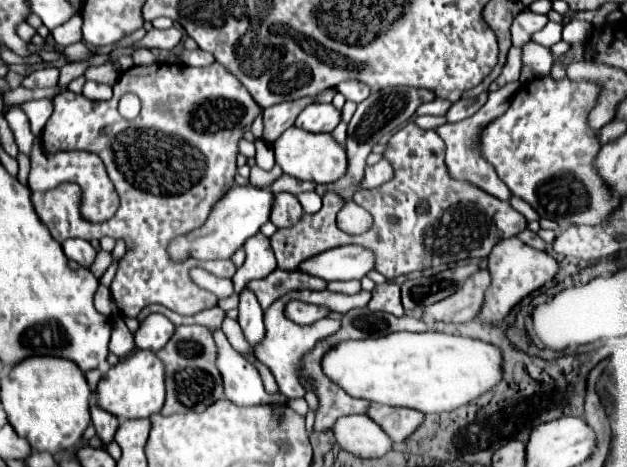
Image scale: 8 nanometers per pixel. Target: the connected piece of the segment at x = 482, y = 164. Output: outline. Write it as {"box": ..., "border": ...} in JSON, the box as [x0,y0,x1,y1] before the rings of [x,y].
{"box":[437,83,519,201],"border":[[[507,83],[507,85],[503,85],[501,89],[489,93],[487,103],[485,103],[473,117],[463,119],[463,121],[459,121],[459,123],[445,123],[445,125],[441,125],[441,127],[437,129],[437,133],[441,135],[441,139],[443,139],[445,145],[447,145],[445,163],[447,163],[447,167],[449,167],[451,177],[455,177],[455,179],[467,179],[467,181],[471,181],[473,185],[481,187],[483,191],[487,191],[487,193],[495,195],[497,199],[503,199],[503,201],[507,201],[507,199],[511,197],[511,191],[509,191],[507,185],[497,177],[493,165],[491,165],[489,161],[481,161],[483,155],[479,153],[479,133],[481,133],[491,121],[495,121],[497,117],[501,117],[503,111],[507,111],[507,105],[511,103],[511,97],[515,95],[517,89],[519,89],[519,83]]]}

